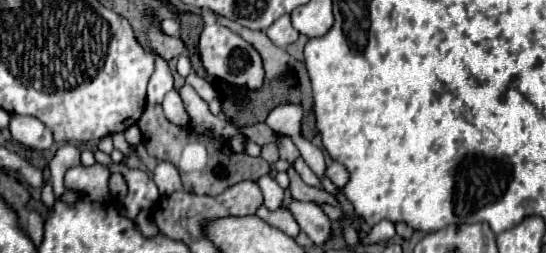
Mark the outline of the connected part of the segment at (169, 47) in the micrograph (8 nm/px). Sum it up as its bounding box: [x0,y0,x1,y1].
[148,27,184,61]

